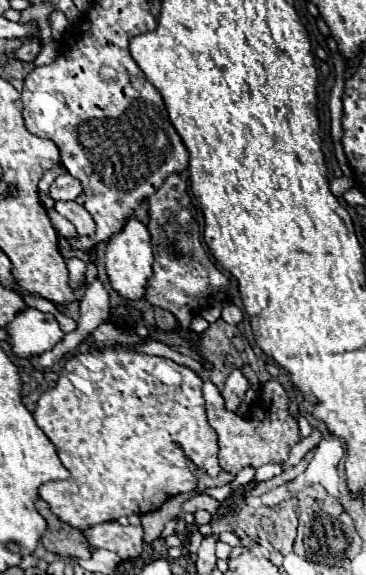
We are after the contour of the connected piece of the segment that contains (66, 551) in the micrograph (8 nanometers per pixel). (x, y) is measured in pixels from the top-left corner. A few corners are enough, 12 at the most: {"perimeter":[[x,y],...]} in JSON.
{"perimeter":[[48,503],[36,509],[48,523],[42,543],[60,557],[90,559],[78,529],[58,521]]}

